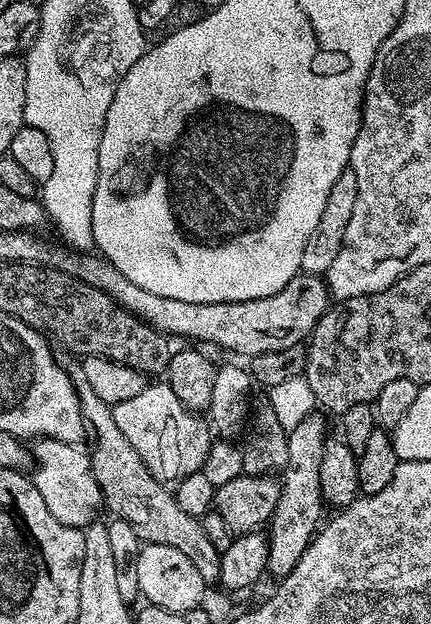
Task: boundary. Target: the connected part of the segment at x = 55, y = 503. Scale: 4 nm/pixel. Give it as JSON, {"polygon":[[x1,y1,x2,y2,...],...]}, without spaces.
{"polygon":[[37,438,30,450,34,460,34,482,38,493,42,493,42,501,46,501,46,509,62,525,85,528,97,518,102,511,104,498,98,489,98,481,94,481,92,472,92,456,81,444,67,443,57,439]]}

